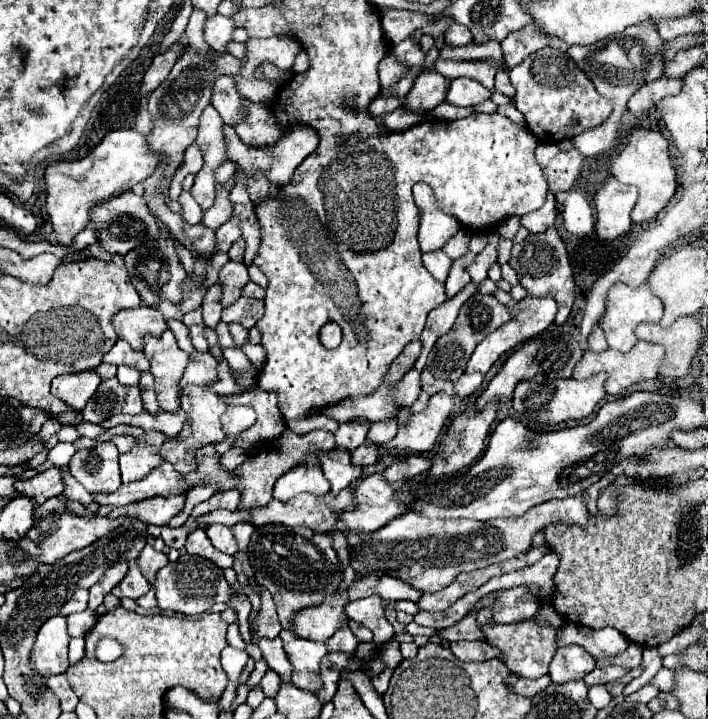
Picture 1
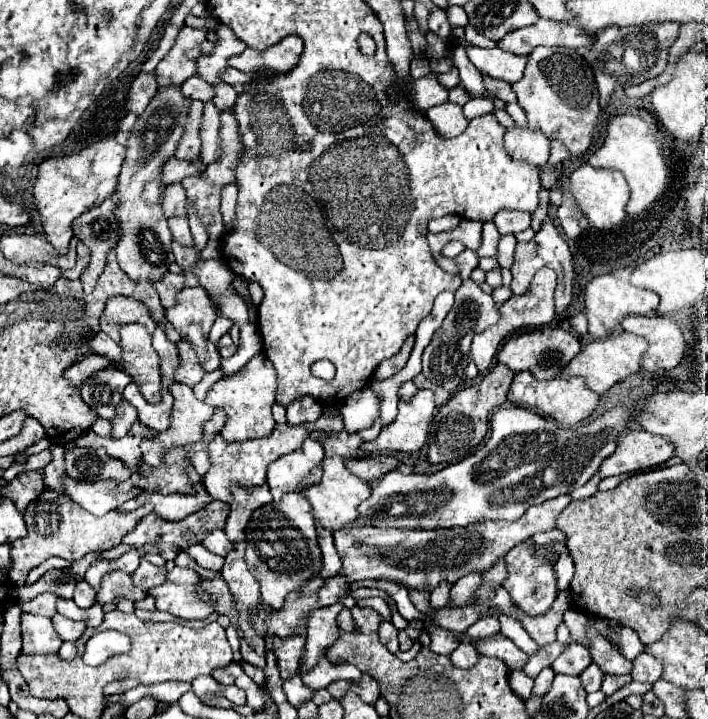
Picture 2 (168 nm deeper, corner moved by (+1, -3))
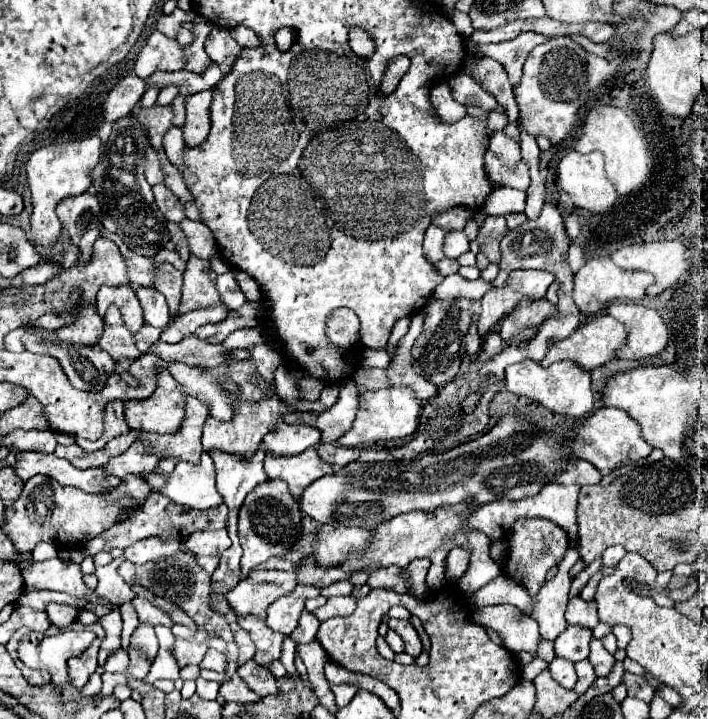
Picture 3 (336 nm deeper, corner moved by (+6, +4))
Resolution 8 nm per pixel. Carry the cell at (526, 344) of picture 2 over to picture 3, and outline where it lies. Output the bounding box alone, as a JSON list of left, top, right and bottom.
[501,298,557,344]

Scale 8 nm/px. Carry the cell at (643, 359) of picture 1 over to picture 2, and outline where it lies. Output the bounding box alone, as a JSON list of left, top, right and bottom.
[564,333,646,395]

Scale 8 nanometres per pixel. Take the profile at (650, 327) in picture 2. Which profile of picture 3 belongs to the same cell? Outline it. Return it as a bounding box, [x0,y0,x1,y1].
[607,304,669,360]

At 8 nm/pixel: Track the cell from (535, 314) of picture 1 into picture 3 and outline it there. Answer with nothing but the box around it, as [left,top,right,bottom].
[477,270,555,338]

